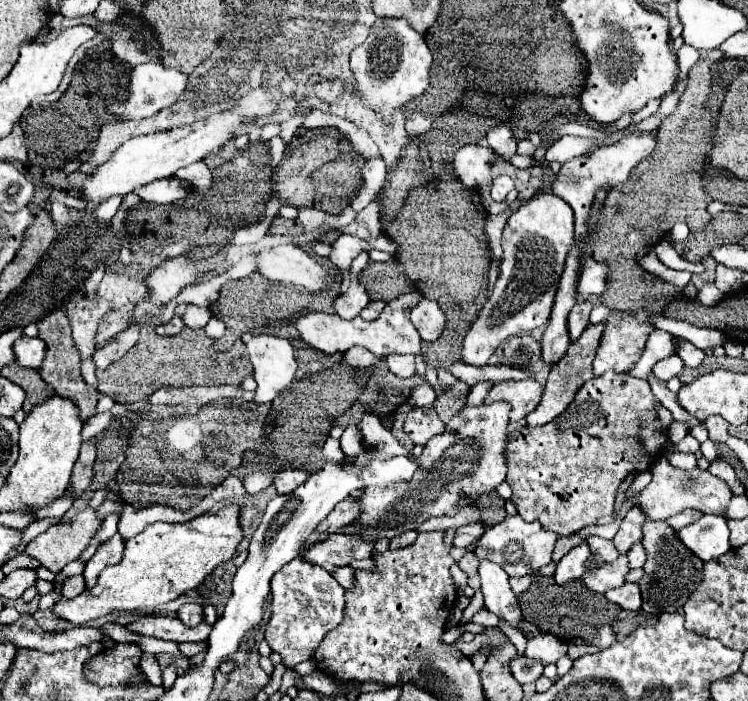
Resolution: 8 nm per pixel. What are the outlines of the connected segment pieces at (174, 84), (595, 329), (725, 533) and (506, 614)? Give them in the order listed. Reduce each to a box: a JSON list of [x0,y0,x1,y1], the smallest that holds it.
[[109,63,187,119],[527,325,605,425],[677,515,731,561],[475,551,523,629]]

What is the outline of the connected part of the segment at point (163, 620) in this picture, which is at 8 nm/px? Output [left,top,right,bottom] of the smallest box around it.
[125,615,211,643]

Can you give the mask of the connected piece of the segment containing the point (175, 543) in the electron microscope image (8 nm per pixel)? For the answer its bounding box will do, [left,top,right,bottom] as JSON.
[53,505,243,625]

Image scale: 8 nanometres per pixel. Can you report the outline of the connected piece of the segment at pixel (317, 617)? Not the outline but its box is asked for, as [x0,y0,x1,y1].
[265,557,345,667]

